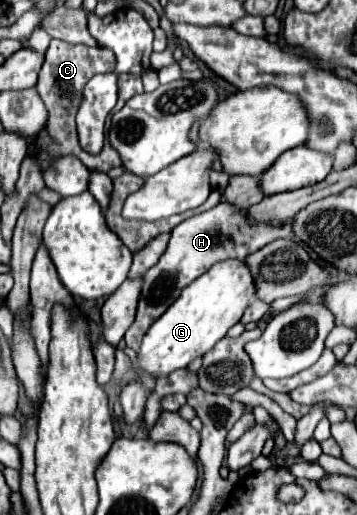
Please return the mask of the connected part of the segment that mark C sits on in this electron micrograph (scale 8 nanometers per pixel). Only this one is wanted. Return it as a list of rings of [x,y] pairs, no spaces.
[[[52,39],[50,47],[46,51],[46,61],[42,65],[42,75],[38,75],[38,95],[46,105],[48,111],[48,121],[44,129],[34,137],[34,159],[38,167],[44,171],[48,169],[56,159],[74,153],[88,169],[108,173],[114,167],[122,167],[122,159],[118,151],[110,145],[104,147],[100,155],[86,155],[78,147],[78,137],[76,137],[76,113],[82,103],[82,91],[84,85],[98,73],[110,73],[114,71],[114,53],[104,47],[86,47],[86,45],[70,45],[66,41]]]

